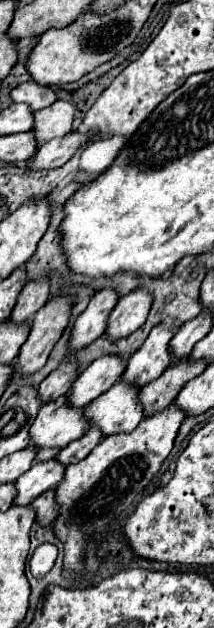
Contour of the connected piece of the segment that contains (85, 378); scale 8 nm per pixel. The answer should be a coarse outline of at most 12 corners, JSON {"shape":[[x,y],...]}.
{"shape":[[104,356],[78,374],[68,404],[82,408],[124,372],[124,362]]}

